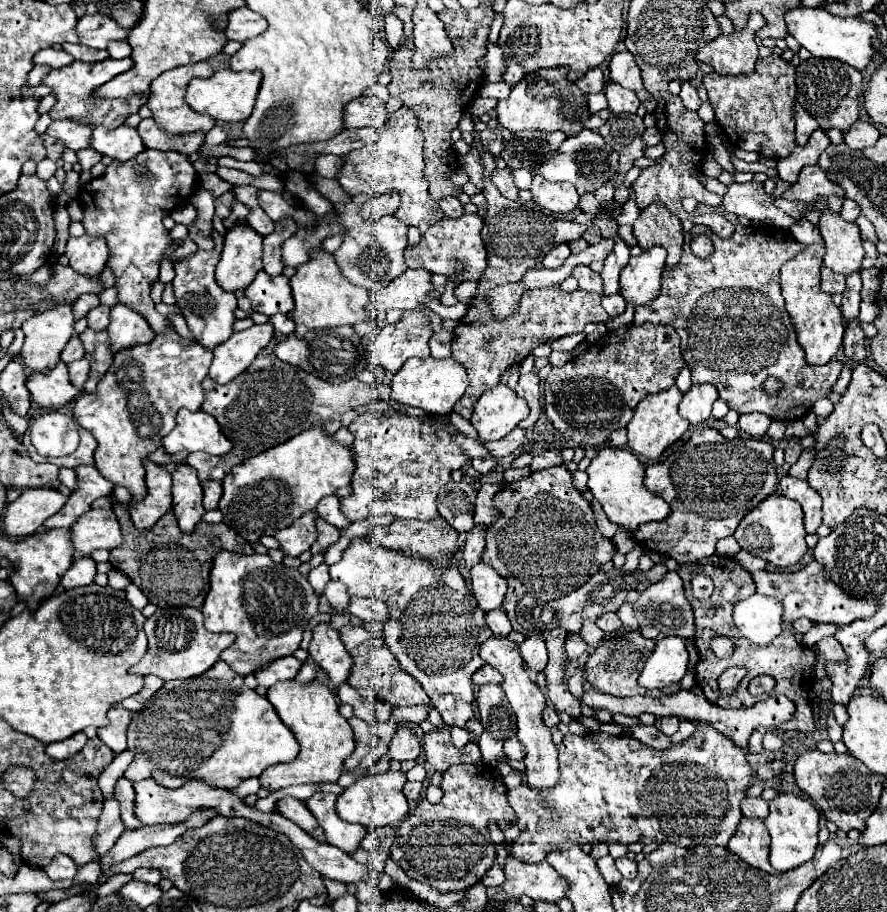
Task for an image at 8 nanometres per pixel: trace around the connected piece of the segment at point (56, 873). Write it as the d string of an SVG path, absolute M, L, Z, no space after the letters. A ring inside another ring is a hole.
M54 856L52 864L46 866L44 872L54 882L56 880L72 880L78 874L78 866L68 856Z

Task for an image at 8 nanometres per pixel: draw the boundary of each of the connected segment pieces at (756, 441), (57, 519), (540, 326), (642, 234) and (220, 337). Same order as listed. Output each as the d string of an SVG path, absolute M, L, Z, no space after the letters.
M694 428L692 436L678 450L668 454L662 462L650 464L646 468L646 488L670 504L670 514L662 522L640 524L632 532L632 538L642 550L658 552L666 558L674 558L680 564L692 564L704 556L712 556L716 552L716 542L720 538L732 536L740 520L776 490L778 478L774 474L772 452L774 446L760 438L728 440L716 428Z
M94 464L78 466L76 474L76 490L70 494L64 508L56 512L56 516L50 516L50 520L46 520L44 528L68 528L70 524L76 524L78 518L90 510L90 504L96 498L108 496L112 492L114 484L110 484L110 480L106 480L102 474L98 474L98 468Z
M544 288L542 292L524 292L514 314L506 320L498 320L488 306L486 294L476 292L468 314L458 322L452 340L452 358L464 364L470 386L466 388L464 396L456 402L454 410L470 420L472 408L480 394L488 388L494 388L500 382L500 376L514 364L520 364L538 344L552 342L560 336L582 332L588 323L606 324L612 317L600 306L600 294L588 294L582 290L574 290L568 296L558 292L558 288Z
M664 204L646 206L634 222L632 230L640 248L648 250L650 246L660 244L668 250L666 268L674 268L678 264L684 246L682 222L678 218L672 218L670 210Z
M216 248L212 250L196 250L194 254L174 262L176 278L174 278L174 296L176 306L180 308L182 316L188 322L188 328L194 334L194 340L202 344L206 350L214 350L218 344L228 340L234 334L234 310L236 310L236 296L232 292L226 292L218 286L214 278L216 264L220 260L220 252Z

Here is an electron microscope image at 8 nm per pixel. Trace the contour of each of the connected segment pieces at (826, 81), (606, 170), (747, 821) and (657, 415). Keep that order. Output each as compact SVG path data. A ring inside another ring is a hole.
M810 58L806 62L800 62L796 68L796 86L796 100L804 106L804 110L808 110L808 114L816 118L822 130L838 128L842 132L848 132L850 126L858 120L862 74L850 64L832 58Z
M582 130L578 136L570 136L564 140L564 144L558 148L558 152L542 162L540 168L532 170L532 174L542 174L546 180L556 180L556 182L570 182L576 186L578 194L584 192L594 192L596 188L604 185L616 173L618 169L618 153L610 146L606 146L606 141L592 132L592 130Z
M744 816L726 848L730 848L730 852L740 856L750 866L774 874L774 868L768 862L768 846L770 846L770 836L766 832L764 820L754 820Z
M670 386L668 390L660 394L650 394L646 396L634 412L634 418L626 426L628 430L628 448L644 458L658 458L670 444L674 444L682 434L688 430L690 422L686 422L678 414L678 402L682 400L682 392L676 386Z

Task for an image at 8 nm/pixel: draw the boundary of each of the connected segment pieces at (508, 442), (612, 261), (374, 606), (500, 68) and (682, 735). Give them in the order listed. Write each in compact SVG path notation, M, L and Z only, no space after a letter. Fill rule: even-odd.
M514 428L508 436L504 436L504 438L498 440L498 442L490 442L490 444L484 442L484 446L492 452L494 458L510 456L510 454L514 454L522 444L524 444L524 430L522 430L522 428Z
M604 232L604 234L606 234L606 238L614 240L614 250L604 260L604 270L602 270L604 292L602 294L614 294L614 292L620 292L620 288L618 288L618 276L620 276L620 270L630 260L630 246L618 234L610 234L610 232Z
M350 598L346 612L364 622L384 622L388 618L386 604L376 598Z
M488 42L488 52L484 60L486 60L486 68L484 68L486 80L490 82L502 80L502 74L506 72L506 54L498 42Z
M682 720L682 722L680 722L678 732L672 736L672 742L677 744L686 740L686 738L688 738L688 736L694 732L694 728L696 728L696 726L694 726L694 722L692 722L692 720Z

